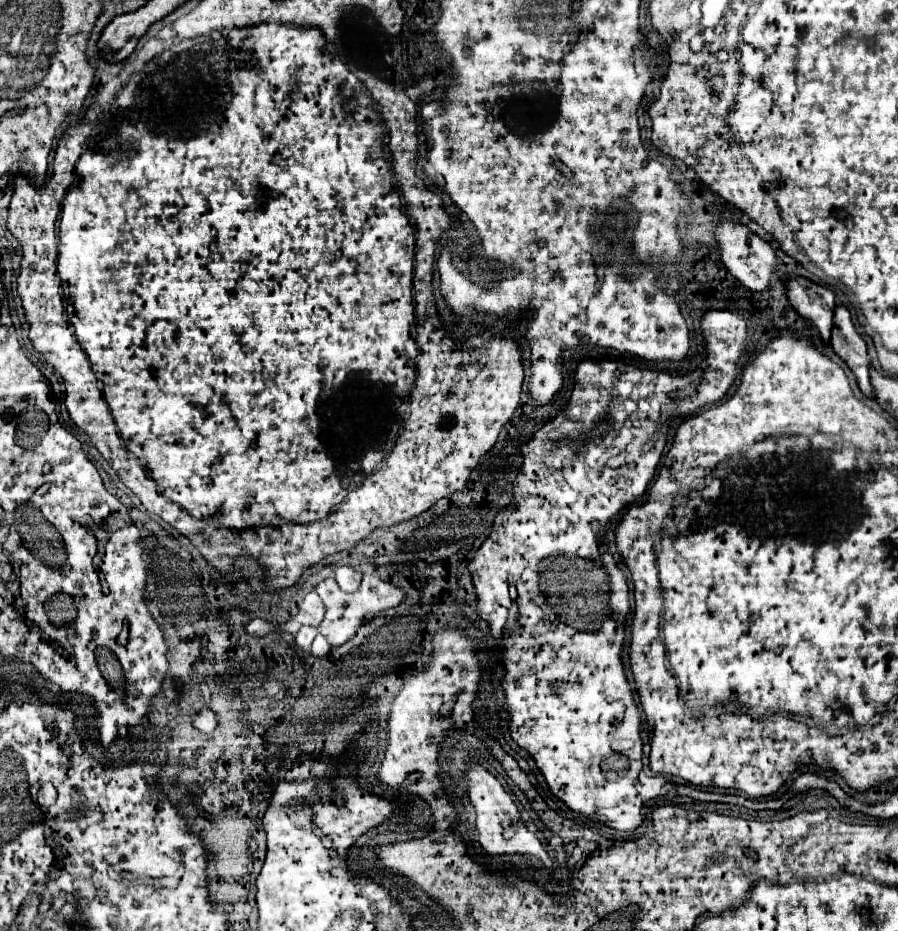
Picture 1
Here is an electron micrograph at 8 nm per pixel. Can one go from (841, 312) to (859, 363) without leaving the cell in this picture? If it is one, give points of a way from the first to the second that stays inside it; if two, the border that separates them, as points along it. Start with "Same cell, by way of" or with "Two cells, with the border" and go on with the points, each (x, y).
Same cell, by way of (851, 346), (853, 355)

